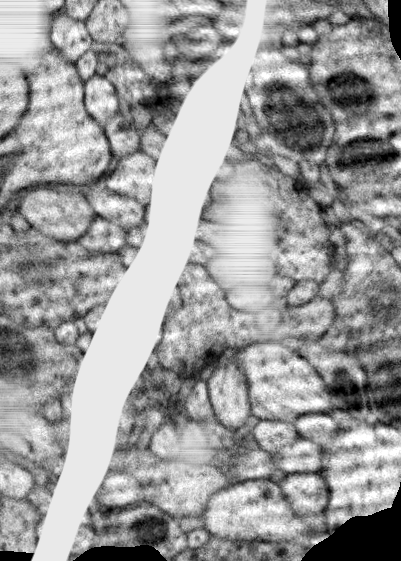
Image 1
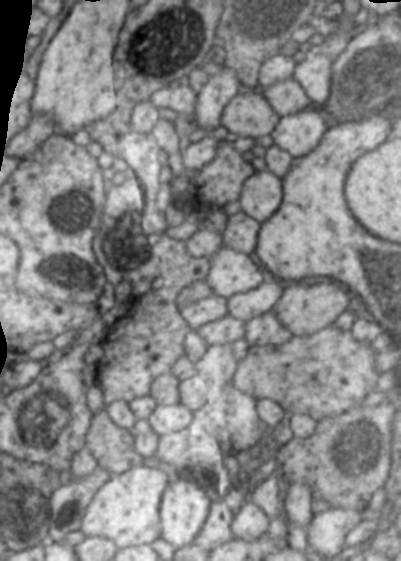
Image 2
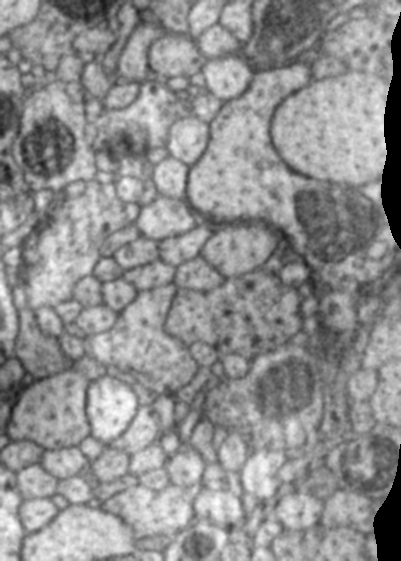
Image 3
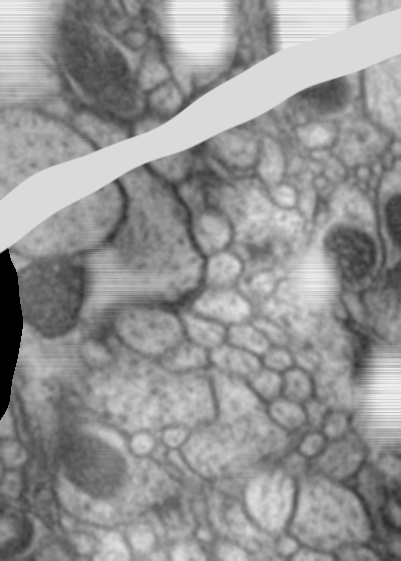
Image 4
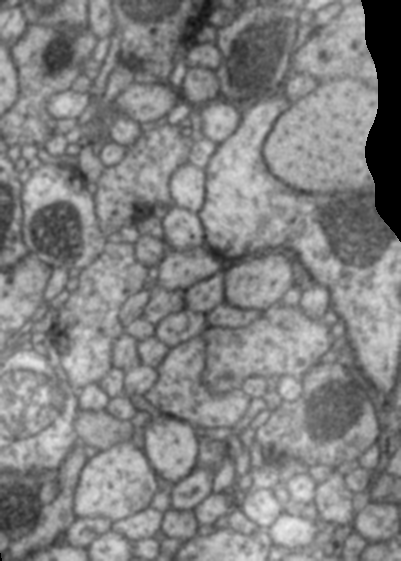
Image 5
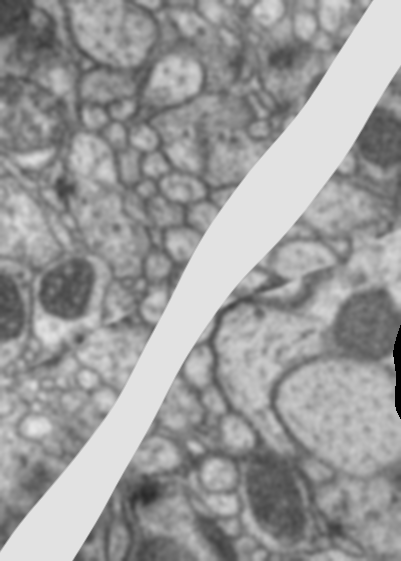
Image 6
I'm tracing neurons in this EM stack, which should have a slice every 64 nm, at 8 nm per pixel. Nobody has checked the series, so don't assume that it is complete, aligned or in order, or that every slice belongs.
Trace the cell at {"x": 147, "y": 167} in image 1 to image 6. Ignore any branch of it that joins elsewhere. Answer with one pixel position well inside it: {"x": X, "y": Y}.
{"x": 185, "y": 243}

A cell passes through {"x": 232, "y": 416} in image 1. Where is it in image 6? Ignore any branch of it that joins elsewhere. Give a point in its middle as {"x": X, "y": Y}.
{"x": 177, "y": 79}

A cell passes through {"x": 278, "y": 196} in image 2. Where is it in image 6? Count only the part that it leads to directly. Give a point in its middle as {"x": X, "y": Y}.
{"x": 199, "y": 367}

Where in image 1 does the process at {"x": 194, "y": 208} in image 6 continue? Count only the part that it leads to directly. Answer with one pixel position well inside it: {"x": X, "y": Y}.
{"x": 116, "y": 209}

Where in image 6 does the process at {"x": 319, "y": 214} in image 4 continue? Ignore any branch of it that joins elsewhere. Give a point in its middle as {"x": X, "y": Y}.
{"x": 68, "y": 296}

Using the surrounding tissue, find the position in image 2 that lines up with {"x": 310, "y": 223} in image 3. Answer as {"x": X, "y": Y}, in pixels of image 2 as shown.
{"x": 379, "y": 285}

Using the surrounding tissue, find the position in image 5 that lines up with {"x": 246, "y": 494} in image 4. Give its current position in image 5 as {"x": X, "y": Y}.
{"x": 195, "y": 445}

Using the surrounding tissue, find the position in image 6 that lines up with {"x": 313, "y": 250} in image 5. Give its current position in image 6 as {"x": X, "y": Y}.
{"x": 324, "y": 305}

